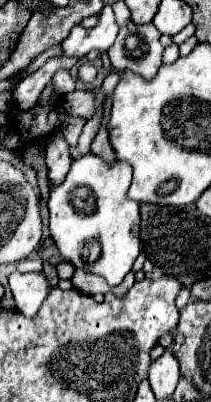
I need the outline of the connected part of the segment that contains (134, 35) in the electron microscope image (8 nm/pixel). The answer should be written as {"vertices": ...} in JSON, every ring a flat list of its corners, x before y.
{"vertices":[[130,23,126,27,120,27,118,37,114,45,108,49,112,67,116,71,132,71,146,81,156,75,156,71,162,65,162,51,160,45,160,33,156,33,156,27,152,23,136,25]]}

